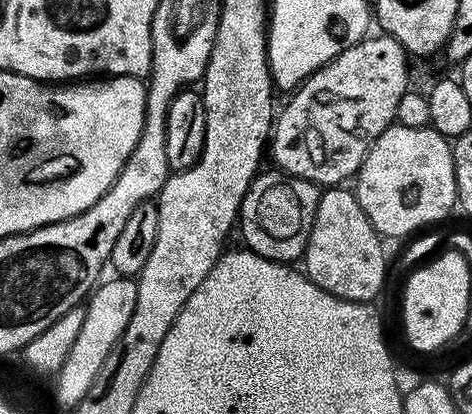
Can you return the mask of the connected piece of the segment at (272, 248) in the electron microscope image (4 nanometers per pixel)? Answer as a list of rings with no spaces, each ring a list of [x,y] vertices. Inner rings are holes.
[[[274,172],[260,173],[247,189],[243,206],[237,219],[238,229],[243,229],[242,245],[274,262],[291,264],[302,259],[307,246],[309,232],[313,228],[313,216],[317,212],[320,187],[304,178],[294,178],[292,174]]]

